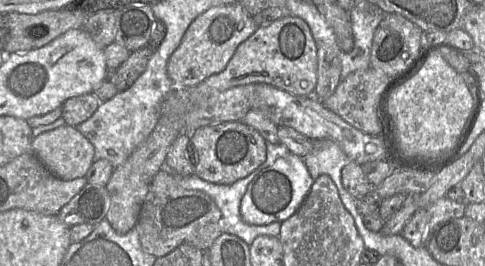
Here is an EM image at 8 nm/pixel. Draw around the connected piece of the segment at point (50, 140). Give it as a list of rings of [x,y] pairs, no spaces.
[[[66,124],[33,138],[31,152],[63,180],[84,177],[94,162],[91,142]]]

